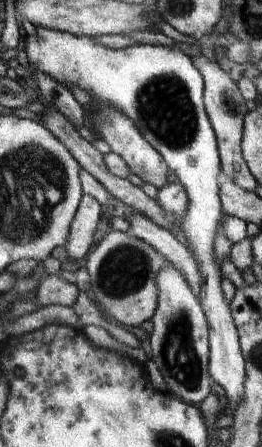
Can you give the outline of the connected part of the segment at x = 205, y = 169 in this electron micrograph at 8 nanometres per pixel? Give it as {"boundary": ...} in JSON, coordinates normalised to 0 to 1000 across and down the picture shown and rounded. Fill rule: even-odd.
{"boundary":[[[156,60],[137,63],[145,65],[145,81],[115,81],[88,72],[103,130],[137,150],[130,161],[164,159],[263,199],[282,188],[332,206],[351,206],[405,237],[443,242],[454,251],[489,257],[557,309],[557,315],[573,318],[611,340],[637,376],[672,389],[679,407],[702,416],[725,456],[718,456],[718,470],[687,490],[683,503],[695,523],[710,528],[710,537],[725,544],[721,557],[748,573],[756,595],[763,595],[771,653],[763,653],[760,680],[798,729],[798,837],[805,850],[863,877],[874,915],[893,931],[901,917],[908,917],[908,904],[924,899],[924,886],[931,886],[939,828],[901,729],[893,729],[893,716],[885,716],[885,698],[878,698],[870,671],[855,667],[847,655],[851,611],[844,600],[832,600],[824,577],[817,577],[817,532],[832,523],[832,506],[847,501],[851,479],[832,418],[844,362],[821,298],[775,233],[779,183],[763,161],[733,141],[733,130],[710,116],[691,116],[679,105],[519,98],[519,103],[489,103],[469,112],[424,112],[363,98],[355,85],[279,81],[263,74]]]}

